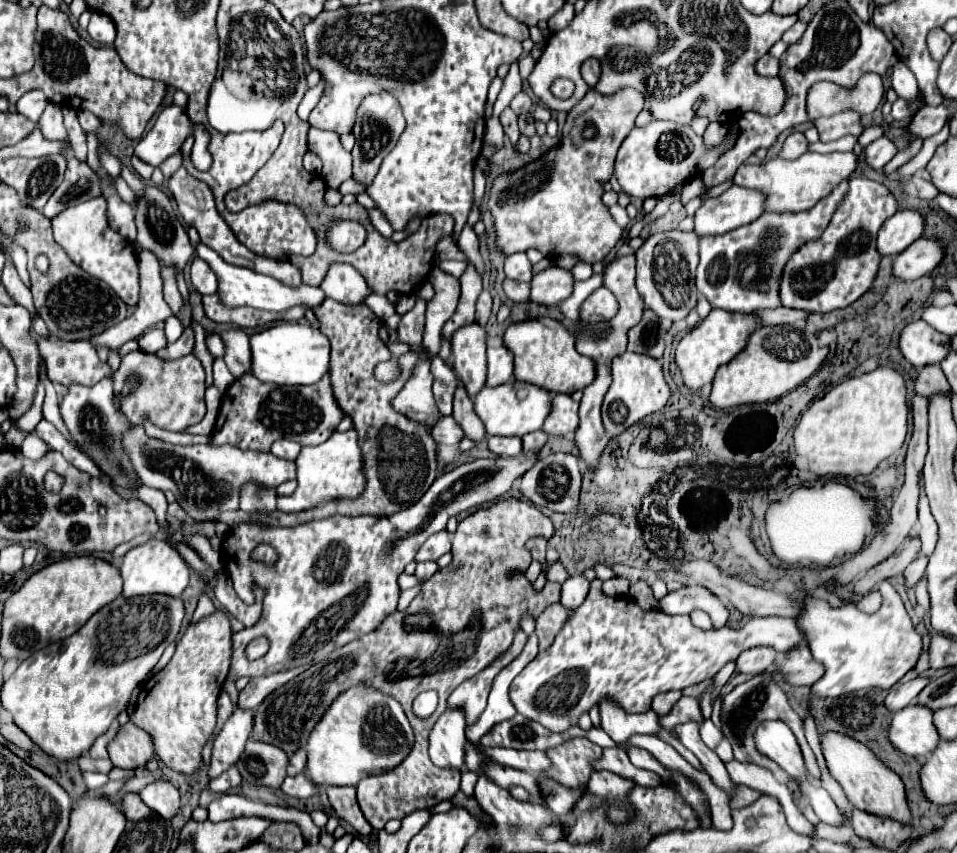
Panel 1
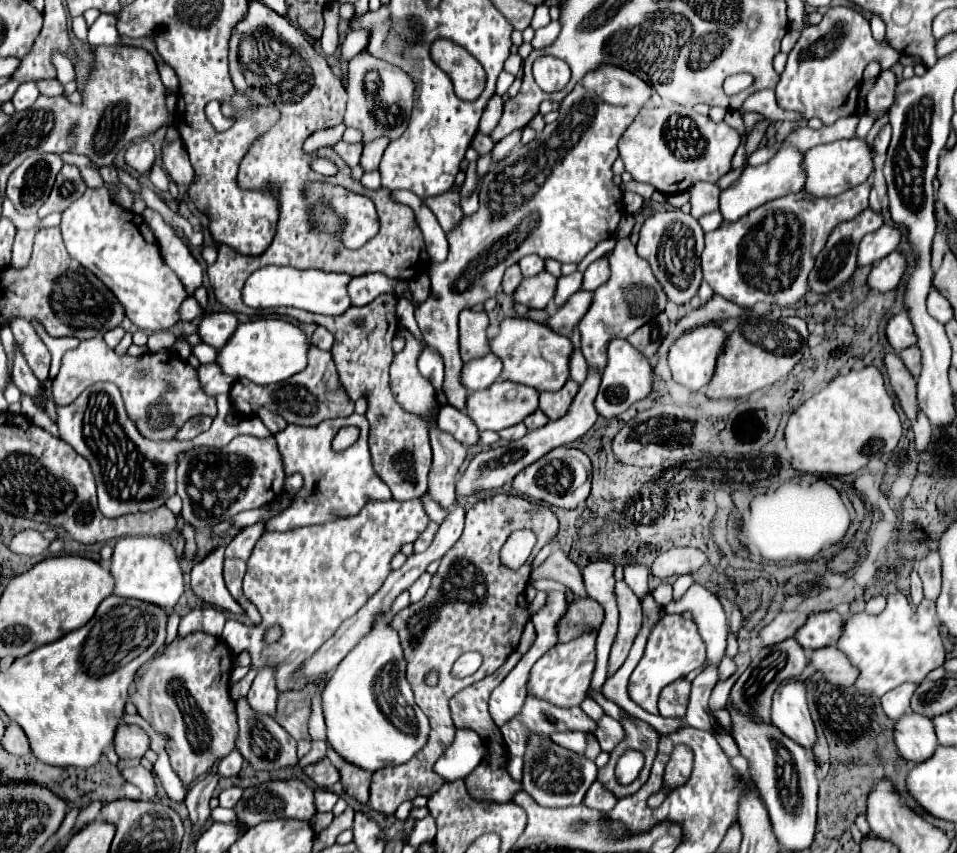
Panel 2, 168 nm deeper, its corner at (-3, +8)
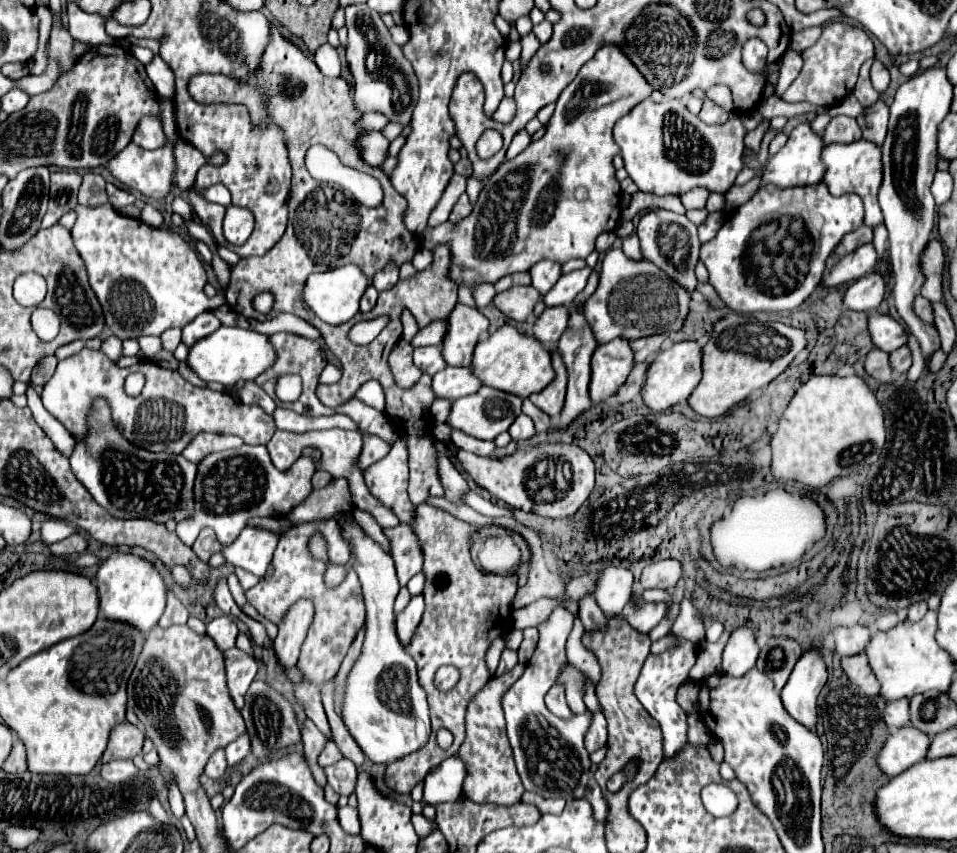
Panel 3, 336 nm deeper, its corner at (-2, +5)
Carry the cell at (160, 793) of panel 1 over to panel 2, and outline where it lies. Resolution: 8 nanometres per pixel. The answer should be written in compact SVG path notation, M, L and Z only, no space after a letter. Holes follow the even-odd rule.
M132 766L132 768L122 768L120 776L126 782L138 786L146 794L146 798L154 798L156 796L156 780L154 780L150 770L146 770L142 766Z

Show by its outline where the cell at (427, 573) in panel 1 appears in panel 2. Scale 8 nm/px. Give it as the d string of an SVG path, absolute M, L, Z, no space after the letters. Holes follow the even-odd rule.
M422 574L410 588L408 588L408 592L410 592L410 602L414 604L414 602L420 602L422 598L424 598L424 594L426 594L426 590L430 588L430 574Z

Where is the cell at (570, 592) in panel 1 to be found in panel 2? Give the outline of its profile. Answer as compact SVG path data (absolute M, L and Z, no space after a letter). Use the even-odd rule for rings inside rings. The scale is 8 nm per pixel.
M598 560L588 564L584 570L584 584L590 598L598 600L606 610L606 622L602 626L602 638L596 638L596 670L592 678L592 686L598 690L608 678L608 656L614 644L614 636L618 630L618 606L616 606L616 580L614 580L614 564L606 560Z

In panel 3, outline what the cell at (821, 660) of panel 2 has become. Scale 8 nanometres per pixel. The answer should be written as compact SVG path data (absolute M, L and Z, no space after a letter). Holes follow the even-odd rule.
M863 653L859 655L851 655L851 657L843 657L841 659L841 669L845 671L847 679L851 683L855 683L865 695L877 695L879 693L879 685L877 679L873 677L873 671L869 669L867 657Z

